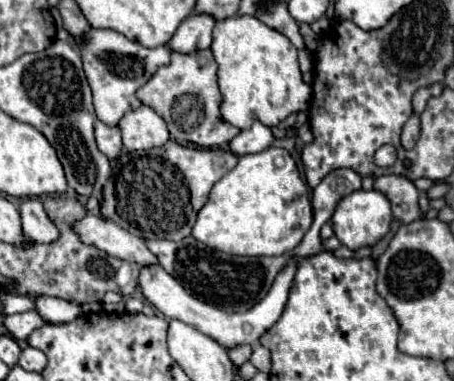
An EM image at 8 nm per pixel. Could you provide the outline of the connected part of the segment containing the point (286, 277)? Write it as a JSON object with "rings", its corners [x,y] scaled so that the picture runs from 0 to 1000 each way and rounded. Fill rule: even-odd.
{"rings":[[[643,675],[630,701],[608,722],[604,743],[599,743],[599,759],[590,764],[590,774],[568,790],[568,801],[551,806],[546,816],[537,822],[502,822],[493,811],[480,811],[471,801],[458,801],[449,790],[436,790],[432,780],[414,774],[405,764],[405,753],[379,727],[370,722],[352,696],[335,696],[335,701],[313,701],[308,711],[308,753],[313,753],[313,769],[317,780],[348,811],[357,816],[370,837],[392,837],[392,843],[405,843],[423,858],[432,858],[436,869],[445,869],[449,879],[467,885],[476,900],[485,900],[489,911],[498,916],[515,916],[515,911],[529,911],[529,906],[559,906],[573,895],[573,885],[617,837],[621,816],[626,816],[626,801],[630,801],[630,785],[634,785],[634,764],[639,764],[639,748],[648,738],[648,717],[652,717],[652,701],[656,701],[656,675]]]}

